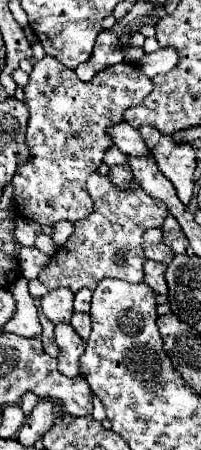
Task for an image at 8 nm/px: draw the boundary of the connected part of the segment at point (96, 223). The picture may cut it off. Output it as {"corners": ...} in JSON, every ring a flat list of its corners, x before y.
{"corners":[[93,172,87,180,87,192,93,200,93,212,83,220,75,222,73,236,59,246,47,268,39,274,39,282,49,290,69,288,77,292,79,288,95,290,101,278,117,278,133,284,141,282,141,268,145,256,141,256,141,236,149,228,161,228,165,216,169,214,161,200,147,196,137,182,129,192,121,192,121,188,113,188,107,176]]}

